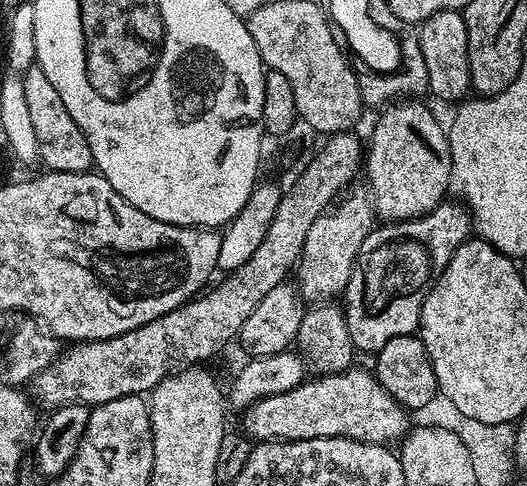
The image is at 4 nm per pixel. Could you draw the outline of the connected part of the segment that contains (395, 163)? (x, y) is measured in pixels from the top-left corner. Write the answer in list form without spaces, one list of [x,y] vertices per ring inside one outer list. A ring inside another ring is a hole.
[[[399,101],[388,106],[383,116],[371,131],[371,144],[365,147],[365,175],[371,181],[375,214],[383,221],[402,221],[428,215],[438,203],[444,202],[443,195],[452,186],[451,140],[448,132],[439,124],[439,119],[423,101]]]

